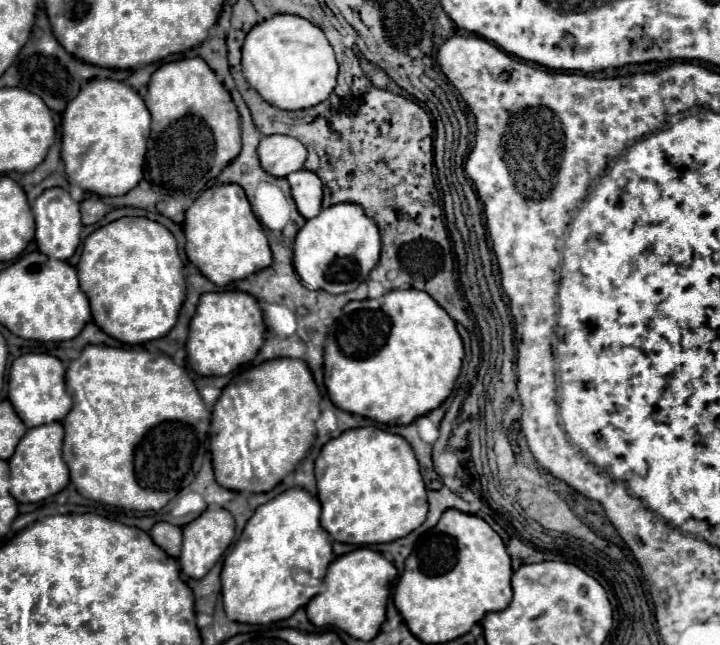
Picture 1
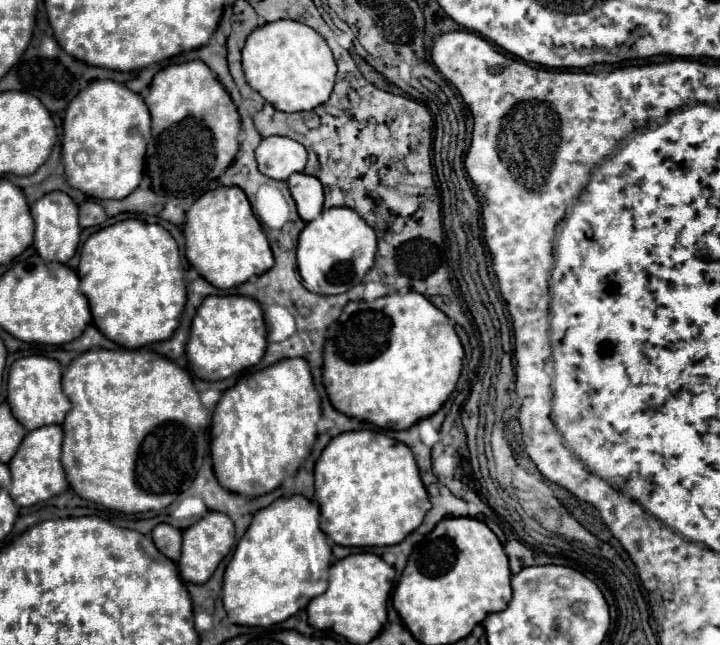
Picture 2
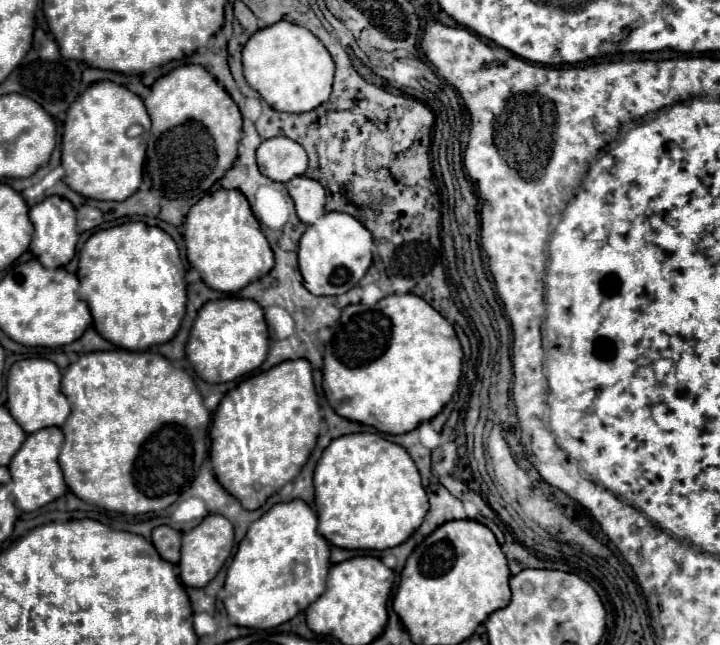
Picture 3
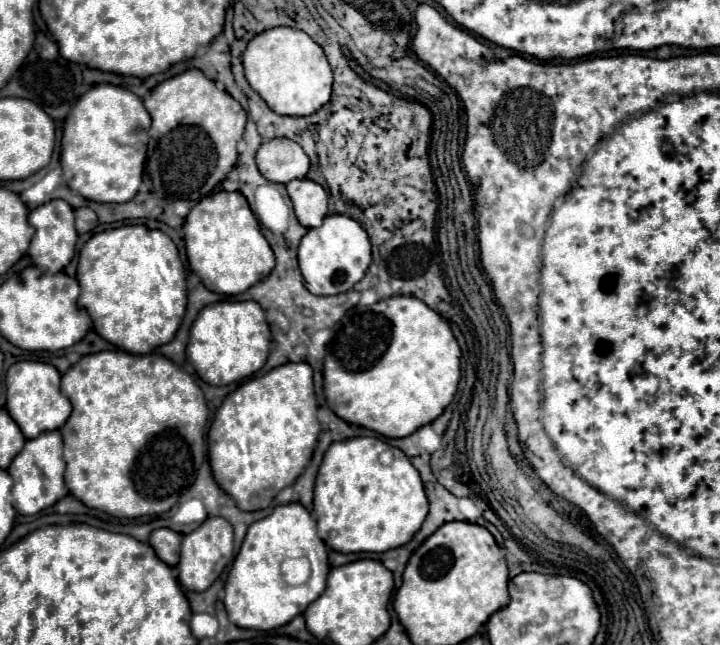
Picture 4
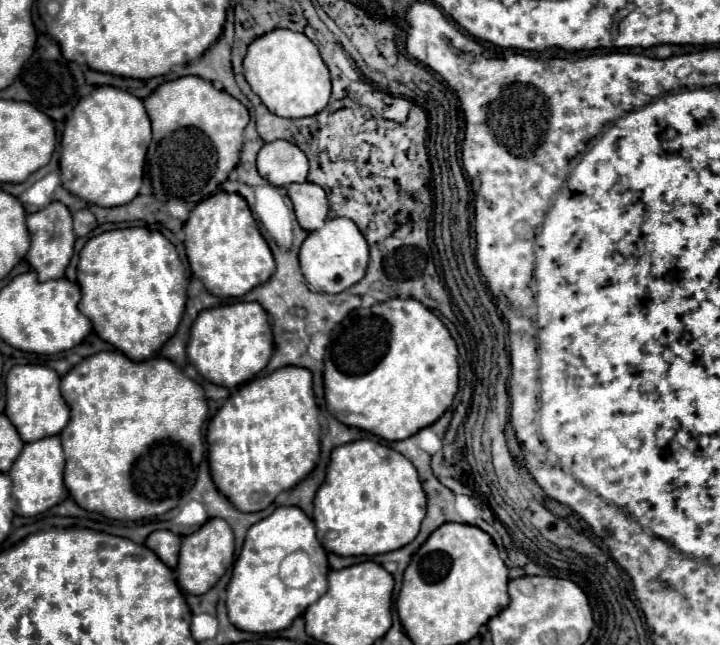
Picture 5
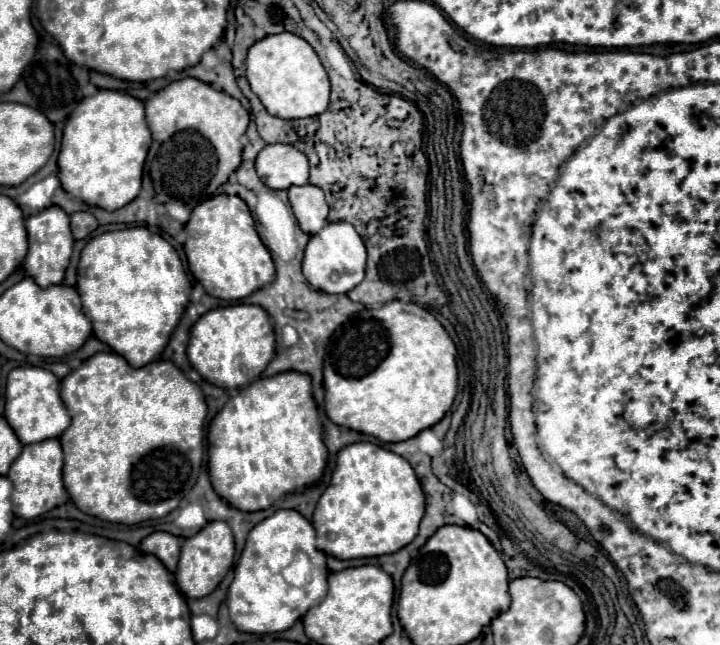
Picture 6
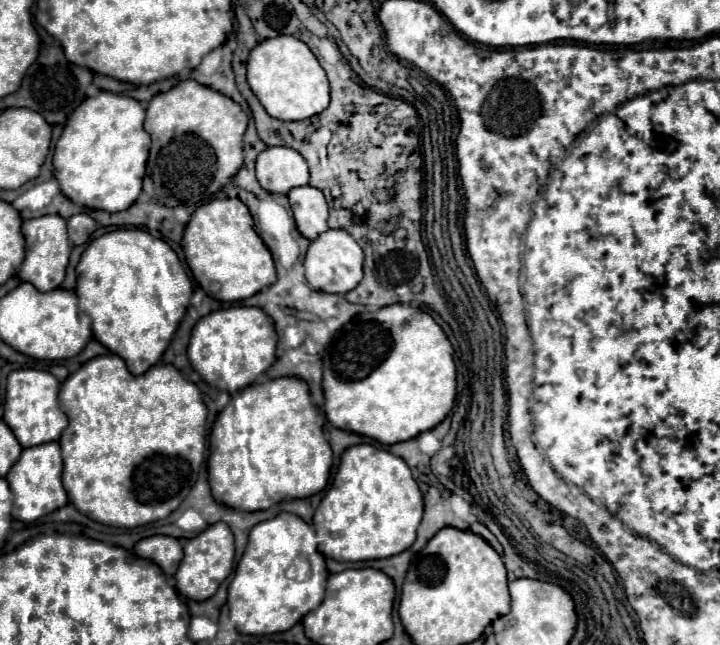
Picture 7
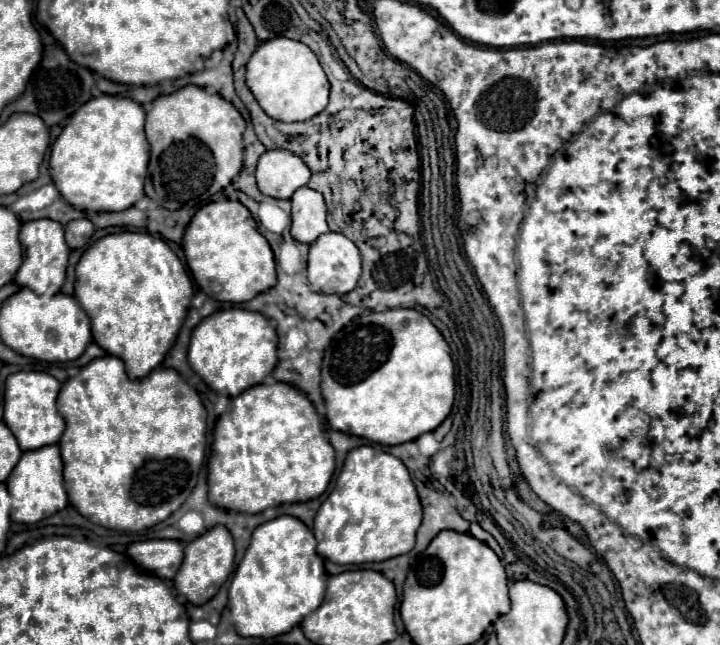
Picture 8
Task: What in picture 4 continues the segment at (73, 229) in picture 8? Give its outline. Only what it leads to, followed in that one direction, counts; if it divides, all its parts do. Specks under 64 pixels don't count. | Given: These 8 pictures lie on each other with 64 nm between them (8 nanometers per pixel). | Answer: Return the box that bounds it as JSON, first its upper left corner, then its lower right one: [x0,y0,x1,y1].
[74,208,98,234]

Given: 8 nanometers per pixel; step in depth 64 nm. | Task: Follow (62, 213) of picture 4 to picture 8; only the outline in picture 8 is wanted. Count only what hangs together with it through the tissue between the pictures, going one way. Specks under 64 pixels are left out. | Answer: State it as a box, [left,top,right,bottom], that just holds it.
[14,220,68,294]

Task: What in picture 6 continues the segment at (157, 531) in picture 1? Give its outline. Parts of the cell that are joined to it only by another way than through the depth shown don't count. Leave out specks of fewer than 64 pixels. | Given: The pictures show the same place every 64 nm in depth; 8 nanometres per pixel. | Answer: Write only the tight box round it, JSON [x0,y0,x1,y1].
[138,532,180,572]

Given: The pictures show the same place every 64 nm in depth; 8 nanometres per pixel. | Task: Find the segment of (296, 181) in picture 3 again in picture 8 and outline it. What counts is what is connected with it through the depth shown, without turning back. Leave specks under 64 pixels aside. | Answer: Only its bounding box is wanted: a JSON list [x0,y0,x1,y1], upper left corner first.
[290,188,328,244]

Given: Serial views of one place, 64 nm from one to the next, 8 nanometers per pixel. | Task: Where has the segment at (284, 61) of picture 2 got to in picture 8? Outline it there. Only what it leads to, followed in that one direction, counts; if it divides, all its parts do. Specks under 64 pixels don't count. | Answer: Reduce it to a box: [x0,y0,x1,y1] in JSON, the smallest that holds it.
[246,38,328,122]

